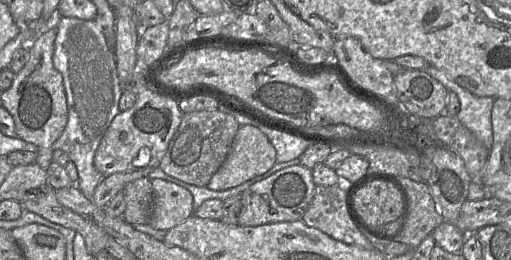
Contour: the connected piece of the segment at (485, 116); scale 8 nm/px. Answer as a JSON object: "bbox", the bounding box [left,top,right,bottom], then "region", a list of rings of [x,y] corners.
{"bbox":[423,66,495,150],"region":[[[429,66],[423,71],[457,95],[460,102],[460,111],[457,114],[457,119],[490,150],[493,145],[491,112],[495,99],[475,96],[434,66]]]}

